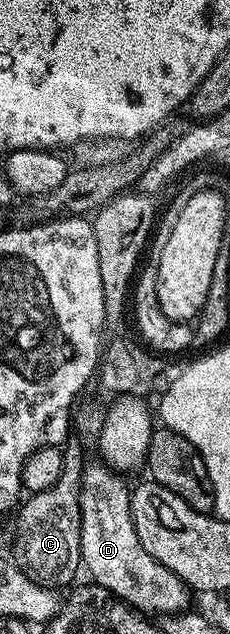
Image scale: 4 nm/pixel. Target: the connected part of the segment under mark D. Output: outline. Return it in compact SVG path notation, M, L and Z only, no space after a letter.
M89 461L82 472L82 488L80 489L80 560L83 569L88 569L88 574L93 583L115 594L119 601L143 612L145 615L159 616L161 614L179 614L187 611L190 606L190 590L184 581L170 568L166 568L146 548L142 548L142 540L138 540L138 532L134 526L130 512L129 483L124 483L125 475L112 469L103 461Z

